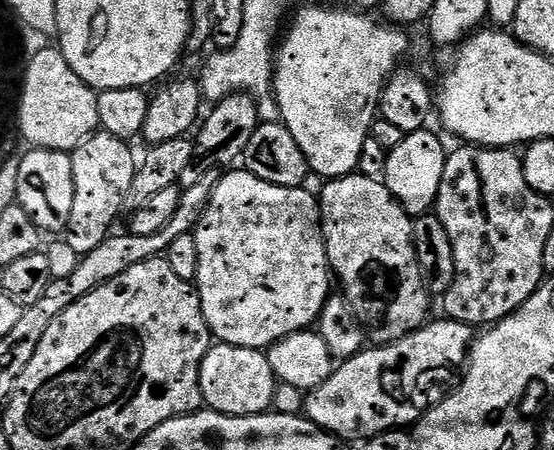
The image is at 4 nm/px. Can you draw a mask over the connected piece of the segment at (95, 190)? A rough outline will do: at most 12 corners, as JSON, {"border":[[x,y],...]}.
{"border":[[97,131],[71,153],[65,239],[101,247],[124,212],[137,153]]}

